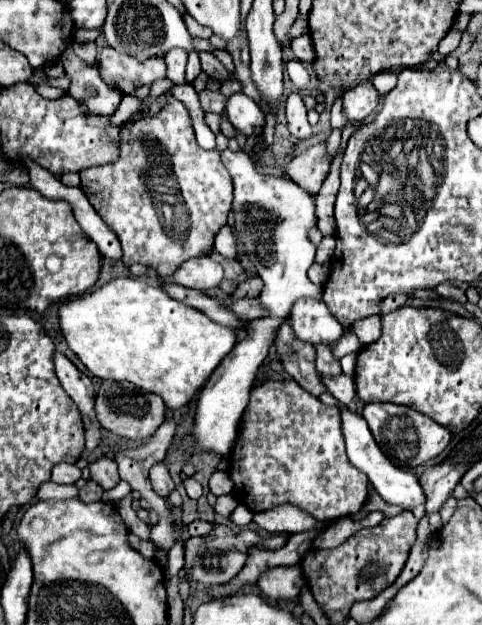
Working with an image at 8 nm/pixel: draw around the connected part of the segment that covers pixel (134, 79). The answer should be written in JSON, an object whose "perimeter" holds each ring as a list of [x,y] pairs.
{"perimeter":[[[104,47],[98,59],[98,69],[100,77],[106,85],[116,87],[116,79],[126,79],[134,85],[134,89],[152,85],[158,79],[166,79],[166,63],[160,57],[148,59],[148,61],[138,61],[132,59],[130,55],[116,55],[112,47]]]}

